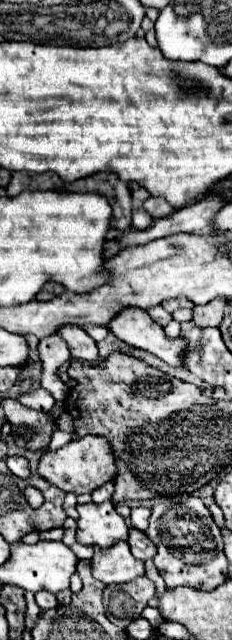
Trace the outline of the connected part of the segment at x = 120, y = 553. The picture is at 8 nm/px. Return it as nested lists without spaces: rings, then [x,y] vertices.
[[[117,542],[107,550],[95,548],[91,568],[93,576],[103,584],[125,584],[145,574],[143,562],[133,558],[127,542]]]

